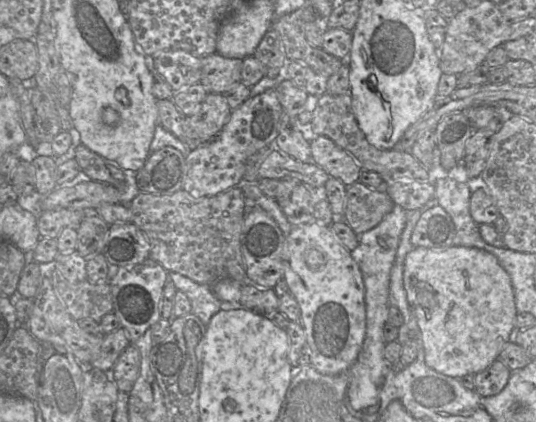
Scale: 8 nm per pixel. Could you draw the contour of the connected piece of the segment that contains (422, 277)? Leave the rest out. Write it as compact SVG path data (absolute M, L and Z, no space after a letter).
M414 247L406 256L403 283L407 301L416 317L425 350L426 365L443 375L461 379L478 374L498 359L504 345L513 339L518 314L511 280L497 258L476 247Z

